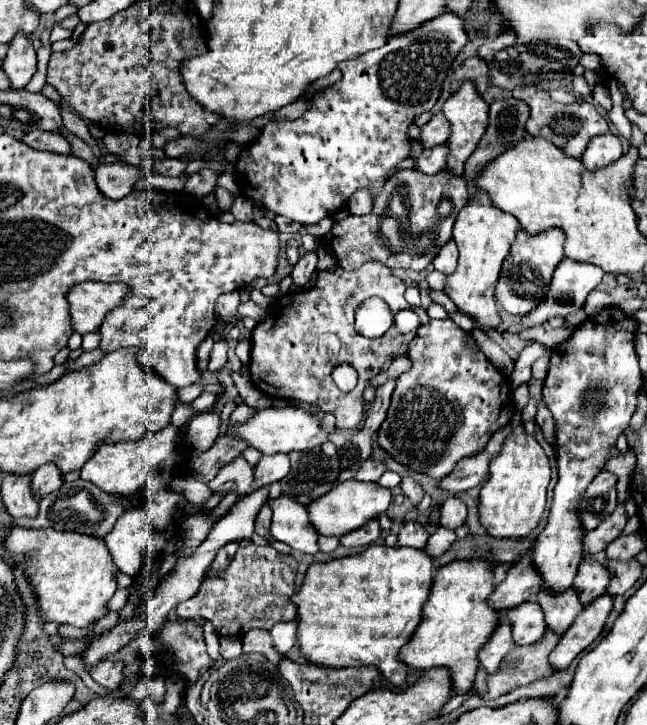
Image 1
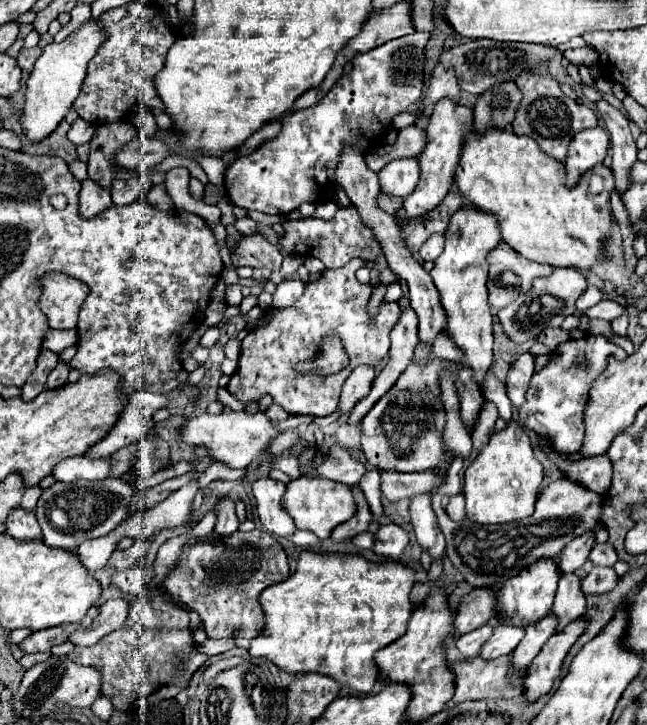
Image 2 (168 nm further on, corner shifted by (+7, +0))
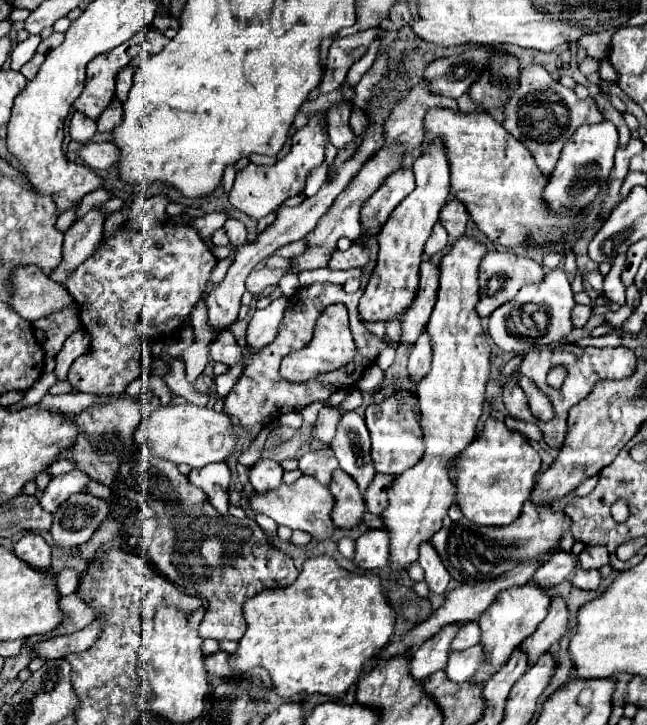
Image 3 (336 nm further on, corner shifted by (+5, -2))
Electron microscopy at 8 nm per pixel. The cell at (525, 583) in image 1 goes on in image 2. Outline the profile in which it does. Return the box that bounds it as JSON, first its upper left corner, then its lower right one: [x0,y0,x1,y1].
[456,588,498,634]

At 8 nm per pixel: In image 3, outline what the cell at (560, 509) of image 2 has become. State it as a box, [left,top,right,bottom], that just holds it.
[430,500,570,584]

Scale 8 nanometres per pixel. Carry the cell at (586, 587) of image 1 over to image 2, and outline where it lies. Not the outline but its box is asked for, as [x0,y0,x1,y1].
[552,574,586,630]

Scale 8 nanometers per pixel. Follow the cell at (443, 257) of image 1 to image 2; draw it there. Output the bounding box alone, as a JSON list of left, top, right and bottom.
[418,234,444,260]

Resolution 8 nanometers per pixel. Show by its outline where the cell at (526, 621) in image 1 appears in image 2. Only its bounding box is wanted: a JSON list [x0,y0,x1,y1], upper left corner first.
[482,620,526,660]

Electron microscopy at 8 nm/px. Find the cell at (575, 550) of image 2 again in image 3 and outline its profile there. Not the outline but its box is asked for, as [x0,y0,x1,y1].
[532,550,576,588]

